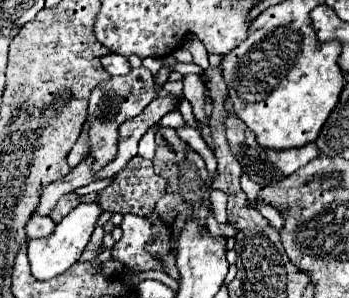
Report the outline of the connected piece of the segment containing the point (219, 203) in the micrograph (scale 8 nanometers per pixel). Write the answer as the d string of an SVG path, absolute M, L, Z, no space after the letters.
M213 189L211 191L211 209L213 209L213 215L217 219L217 223L227 223L227 193L223 191L217 191Z

